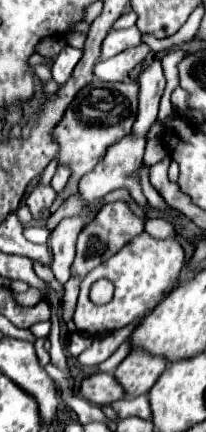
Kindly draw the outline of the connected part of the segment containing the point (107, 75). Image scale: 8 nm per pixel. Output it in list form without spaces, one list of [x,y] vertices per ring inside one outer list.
[[[138,44],[110,60],[98,62],[94,66],[94,74],[106,82],[122,82],[148,54],[150,54],[150,48],[146,44]]]

